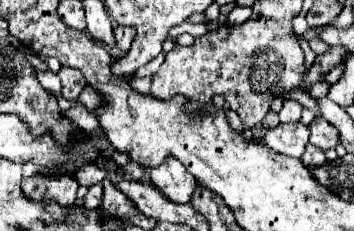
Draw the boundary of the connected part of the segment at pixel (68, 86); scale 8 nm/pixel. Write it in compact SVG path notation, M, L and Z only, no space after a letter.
M62 67L60 73L58 73L60 81L62 81L62 97L68 99L68 101L76 101L80 91L84 89L86 81L84 81L84 75L80 75L78 69L68 69L68 67Z

